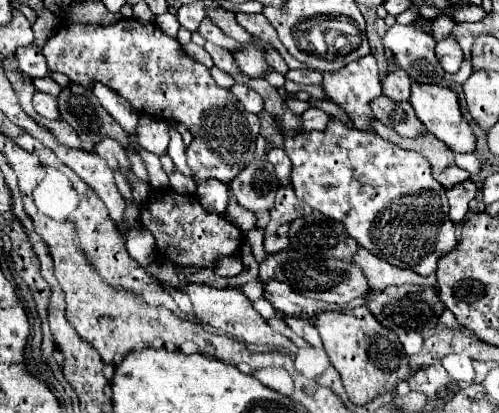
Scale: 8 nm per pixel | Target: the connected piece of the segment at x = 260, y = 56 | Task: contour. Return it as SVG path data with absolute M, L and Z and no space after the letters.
M254 37L252 45L244 45L244 51L234 53L234 59L238 63L238 67L242 69L242 73L246 73L248 77L264 77L264 71L268 67L264 53L260 51L260 39Z

